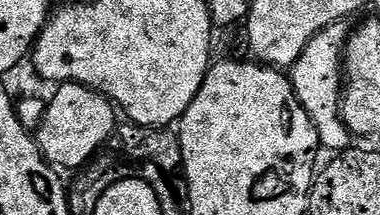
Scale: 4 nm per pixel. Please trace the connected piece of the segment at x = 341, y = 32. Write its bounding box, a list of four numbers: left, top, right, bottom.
[290,22,354,153]

